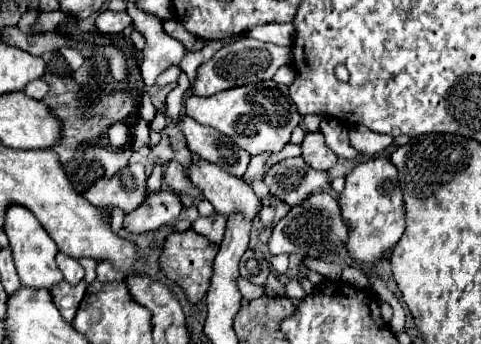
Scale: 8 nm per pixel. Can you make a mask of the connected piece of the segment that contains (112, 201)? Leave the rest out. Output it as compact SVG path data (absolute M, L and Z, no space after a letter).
M130 163L108 181L98 179L86 191L86 199L98 207L112 205L124 213L130 213L138 209L146 199L146 179L148 175L142 163Z

